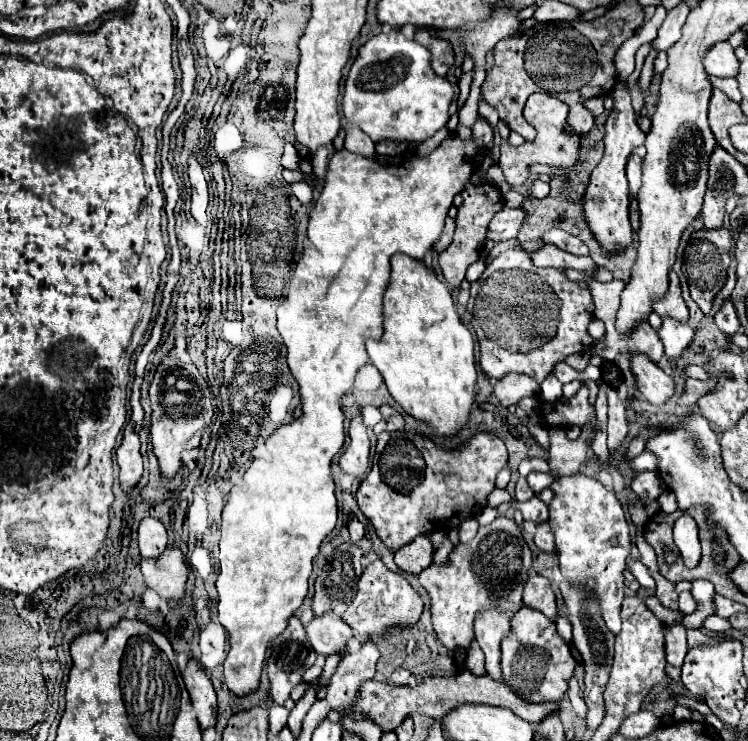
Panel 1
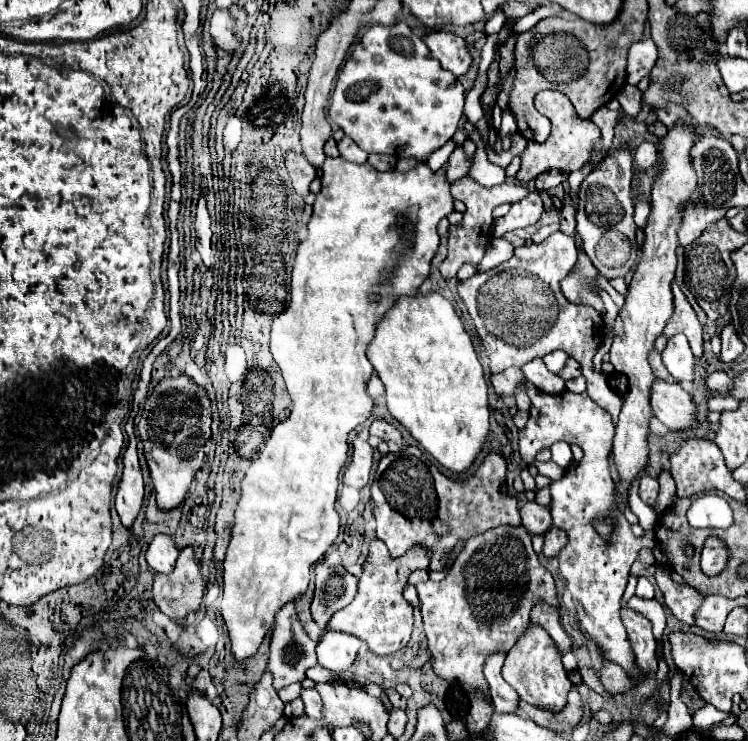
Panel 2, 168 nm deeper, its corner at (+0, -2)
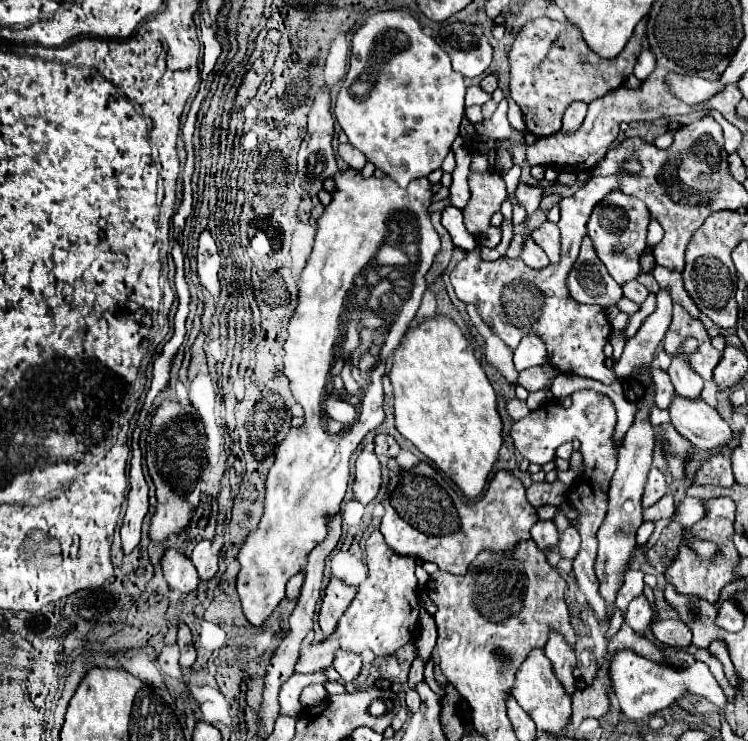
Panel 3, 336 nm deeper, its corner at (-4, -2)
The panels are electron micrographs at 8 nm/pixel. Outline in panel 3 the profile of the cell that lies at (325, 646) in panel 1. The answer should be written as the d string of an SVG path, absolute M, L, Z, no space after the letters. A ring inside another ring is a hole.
M338 650L332 666L334 666L336 672L342 676L342 680L348 684L348 682L352 682L354 678L358 678L360 668L362 668L362 658L360 658L360 654L356 654L356 652Z

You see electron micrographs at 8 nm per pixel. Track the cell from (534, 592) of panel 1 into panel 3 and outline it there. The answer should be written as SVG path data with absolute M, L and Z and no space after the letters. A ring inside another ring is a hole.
M550 634L548 644L544 648L544 654L552 662L552 668L556 672L556 678L562 682L564 690L572 696L576 690L576 678L572 676L572 670L576 666L576 654L574 650L564 642L562 634Z

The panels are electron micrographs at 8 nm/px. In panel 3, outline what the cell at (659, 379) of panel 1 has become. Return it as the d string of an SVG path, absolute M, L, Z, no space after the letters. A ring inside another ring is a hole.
M674 396L668 410L674 428L698 450L726 446L732 440L732 428L704 400L688 400Z

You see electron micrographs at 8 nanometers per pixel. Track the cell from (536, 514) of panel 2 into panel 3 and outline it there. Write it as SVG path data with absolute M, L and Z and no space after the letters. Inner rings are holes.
M538 520L538 522L532 526L532 540L536 542L536 546L540 546L542 552L554 550L554 548L558 546L558 530L556 530L554 522Z

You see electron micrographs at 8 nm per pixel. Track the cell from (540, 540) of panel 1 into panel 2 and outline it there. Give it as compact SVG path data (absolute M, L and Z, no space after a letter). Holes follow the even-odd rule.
M550 528L546 534L544 534L544 556L558 556L558 552L566 546L568 538L566 538L566 532L560 530L560 528Z

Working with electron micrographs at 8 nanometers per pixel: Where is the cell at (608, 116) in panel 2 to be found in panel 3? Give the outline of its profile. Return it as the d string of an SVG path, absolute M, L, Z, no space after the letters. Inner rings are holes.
M574 102L574 104L566 110L566 114L564 114L560 134L572 134L572 132L576 132L576 129L583 123L585 116L586 104L582 104L582 102Z

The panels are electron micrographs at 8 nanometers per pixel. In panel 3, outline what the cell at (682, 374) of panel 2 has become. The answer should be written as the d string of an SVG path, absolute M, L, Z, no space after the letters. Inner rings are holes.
M688 338L682 346L682 354L672 358L672 364L668 368L668 376L676 388L676 396L682 396L688 400L700 398L700 392L704 386L704 380L696 372L692 372L688 364L688 356L692 354L692 350L696 350L696 346L698 344L692 338Z

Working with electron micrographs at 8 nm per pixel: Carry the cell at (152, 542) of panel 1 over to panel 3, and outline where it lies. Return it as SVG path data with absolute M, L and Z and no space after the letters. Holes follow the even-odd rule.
M166 550L166 554L162 556L162 570L168 586L174 592L194 594L198 590L200 578L196 574L196 568L192 566L192 560L188 560L184 554L176 550Z

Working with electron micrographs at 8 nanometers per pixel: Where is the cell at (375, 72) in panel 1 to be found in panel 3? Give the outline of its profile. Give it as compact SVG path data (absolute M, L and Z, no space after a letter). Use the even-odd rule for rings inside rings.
M388 10L372 14L352 36L350 68L342 82L334 112L350 144L388 178L398 182L398 186L408 186L410 180L424 178L442 166L458 136L460 120L464 116L464 96L464 78L452 70L448 54L434 42L434 38L422 32L410 12Z

